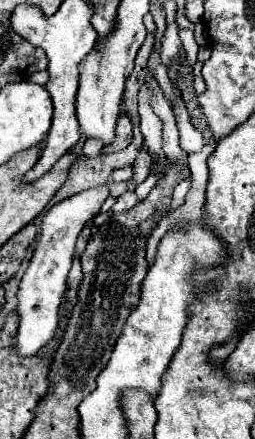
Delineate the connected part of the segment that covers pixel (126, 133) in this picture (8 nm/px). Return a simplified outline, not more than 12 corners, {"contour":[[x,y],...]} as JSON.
{"contour":[[127,114],[117,122],[117,144],[103,148],[105,154],[123,150],[131,144],[133,122]]}

